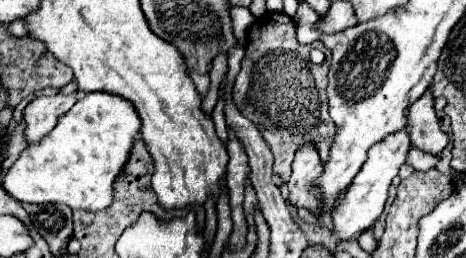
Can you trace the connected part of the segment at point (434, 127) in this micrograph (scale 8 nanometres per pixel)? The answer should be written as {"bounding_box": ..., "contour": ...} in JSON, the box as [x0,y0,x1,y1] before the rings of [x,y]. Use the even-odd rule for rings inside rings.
{"bounding_box":[407,90,447,154],"contour":[[[427,90],[411,108],[407,114],[407,130],[411,136],[411,142],[415,148],[427,152],[427,154],[441,154],[447,146],[447,134],[441,130],[439,120],[433,110],[433,96],[431,90]]]}

